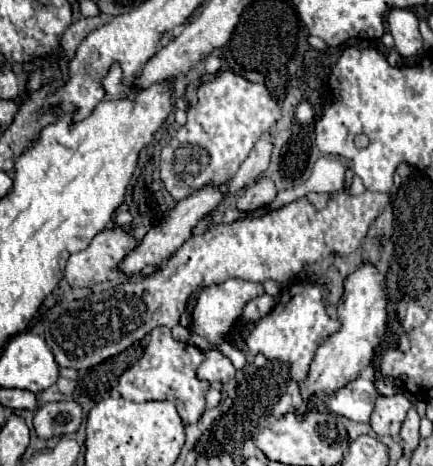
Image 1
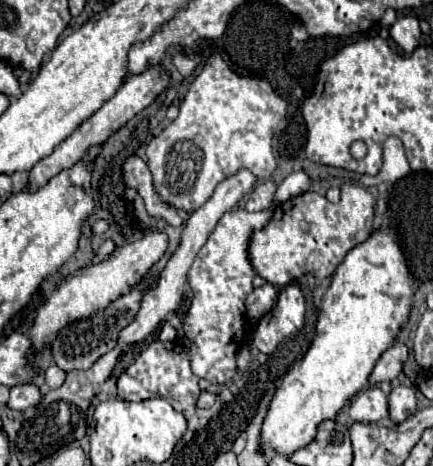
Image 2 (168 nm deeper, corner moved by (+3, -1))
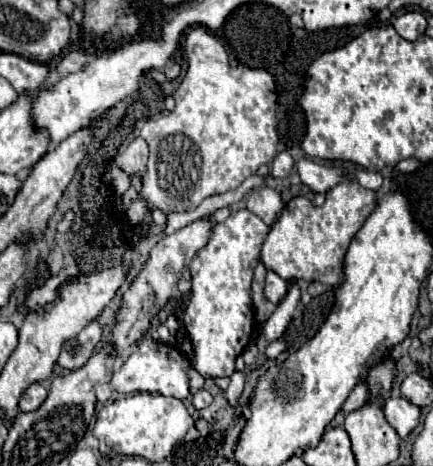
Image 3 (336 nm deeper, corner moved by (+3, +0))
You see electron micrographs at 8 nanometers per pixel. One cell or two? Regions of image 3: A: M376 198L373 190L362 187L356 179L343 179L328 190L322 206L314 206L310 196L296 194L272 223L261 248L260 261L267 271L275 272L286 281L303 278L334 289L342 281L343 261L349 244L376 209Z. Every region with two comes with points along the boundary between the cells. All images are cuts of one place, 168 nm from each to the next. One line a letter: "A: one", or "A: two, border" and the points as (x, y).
A: one

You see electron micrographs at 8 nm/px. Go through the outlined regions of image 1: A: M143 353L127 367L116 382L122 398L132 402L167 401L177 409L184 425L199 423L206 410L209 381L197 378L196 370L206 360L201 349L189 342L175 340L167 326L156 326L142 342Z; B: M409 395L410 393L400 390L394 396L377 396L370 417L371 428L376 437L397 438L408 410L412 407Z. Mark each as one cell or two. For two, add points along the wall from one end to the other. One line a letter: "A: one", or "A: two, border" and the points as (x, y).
A: one
B: one

